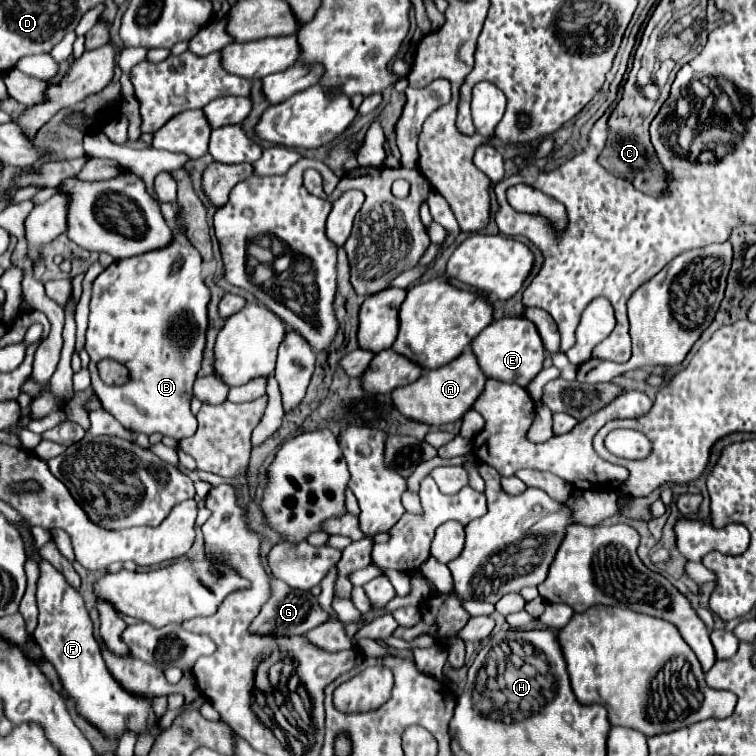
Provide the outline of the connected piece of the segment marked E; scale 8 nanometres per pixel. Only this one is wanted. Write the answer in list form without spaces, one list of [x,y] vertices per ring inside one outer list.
[[[503,317],[499,321],[493,321],[481,335],[477,335],[471,343],[471,351],[479,361],[481,371],[489,379],[497,381],[509,381],[525,387],[543,367],[545,349],[541,343],[541,337],[535,329],[535,325],[523,317]]]

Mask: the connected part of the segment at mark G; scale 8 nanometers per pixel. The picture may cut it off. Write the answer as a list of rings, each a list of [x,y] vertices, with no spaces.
[[[273,579],[271,581],[271,597],[267,599],[267,603],[261,607],[259,615],[249,625],[249,633],[275,635],[275,637],[295,637],[295,635],[305,635],[305,631],[325,623],[327,619],[329,619],[327,613],[319,609],[317,599],[309,591],[299,591],[279,579]]]

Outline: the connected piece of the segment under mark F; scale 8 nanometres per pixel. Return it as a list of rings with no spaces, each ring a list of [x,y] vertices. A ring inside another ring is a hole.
[[[41,561],[41,567],[39,567],[39,583],[37,583],[37,605],[39,605],[39,625],[33,633],[35,637],[35,643],[41,647],[41,653],[43,657],[55,667],[59,679],[61,679],[61,685],[65,687],[65,691],[69,691],[69,697],[75,701],[75,709],[77,713],[87,721],[91,723],[95,729],[99,729],[107,739],[121,739],[121,735],[129,729],[131,733],[135,733],[137,737],[143,735],[143,733],[149,733],[153,735],[155,739],[161,735],[161,717],[155,715],[153,711],[153,697],[151,695],[137,695],[137,693],[131,693],[127,689],[123,689],[123,685],[109,673],[101,653],[99,653],[99,643],[95,641],[93,637],[93,623],[89,619],[89,613],[83,605],[83,599],[81,595],[69,587],[69,583],[63,579],[63,575],[51,567],[47,561]]]

